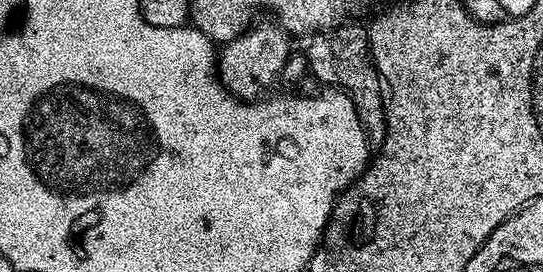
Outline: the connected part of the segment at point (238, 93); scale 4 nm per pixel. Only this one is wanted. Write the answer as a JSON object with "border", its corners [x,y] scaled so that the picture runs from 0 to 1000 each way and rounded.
{"border":[[[503,74],[479,77],[462,88],[435,143],[414,154],[398,210],[403,298],[416,316],[418,342],[431,346],[440,371],[477,368],[492,338],[488,327],[517,276],[519,254],[523,268],[538,206],[536,140],[527,110]]]}

